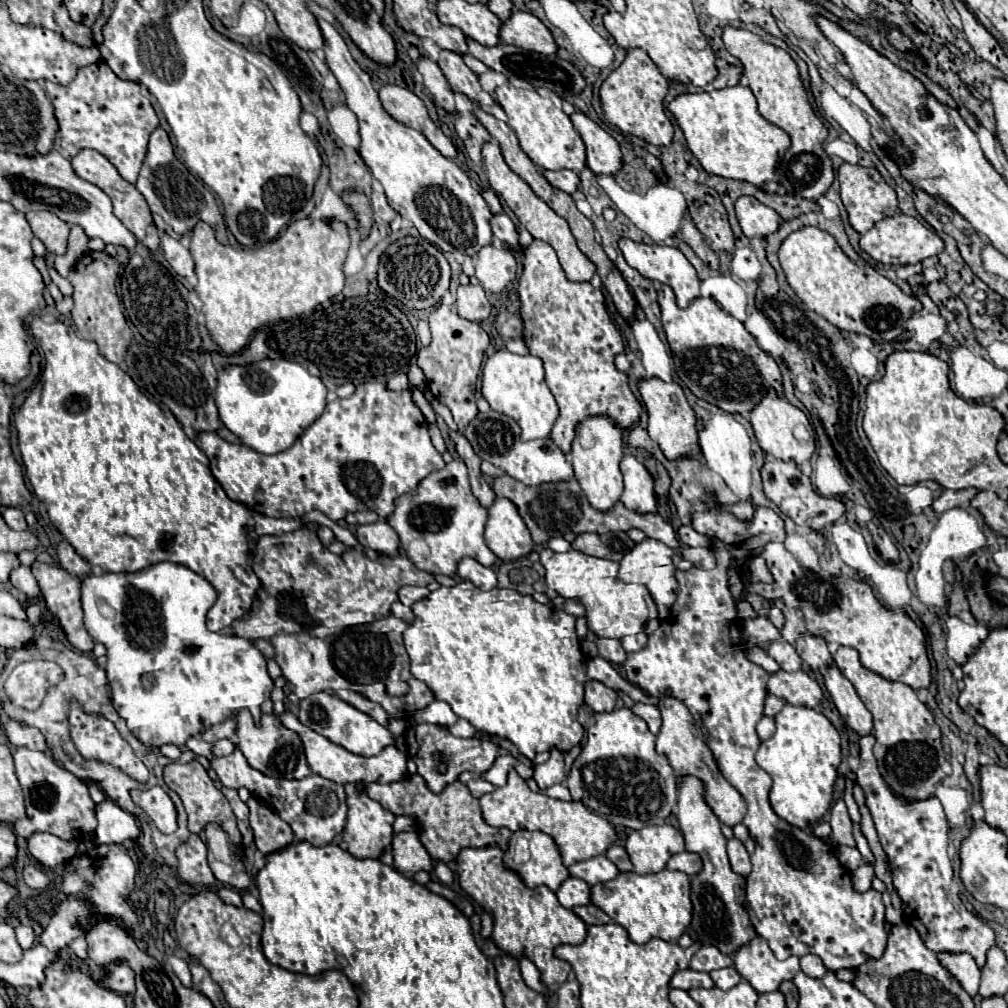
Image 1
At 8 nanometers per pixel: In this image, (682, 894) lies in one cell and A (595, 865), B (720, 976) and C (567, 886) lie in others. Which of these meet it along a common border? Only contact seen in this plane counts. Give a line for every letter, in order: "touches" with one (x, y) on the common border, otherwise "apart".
A: touches (606, 881)
B: apart
C: touches (589, 894)

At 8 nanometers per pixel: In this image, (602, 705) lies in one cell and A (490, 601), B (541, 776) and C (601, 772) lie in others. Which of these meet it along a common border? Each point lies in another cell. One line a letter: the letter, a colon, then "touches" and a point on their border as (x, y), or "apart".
A: touches (584, 690)
B: apart
C: touches (605, 711)

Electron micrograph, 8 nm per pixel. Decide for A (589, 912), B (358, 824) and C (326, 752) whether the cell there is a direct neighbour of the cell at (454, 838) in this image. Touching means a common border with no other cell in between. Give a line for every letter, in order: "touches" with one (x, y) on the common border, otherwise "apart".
A: apart
B: touches (378, 802)
C: touches (386, 783)

